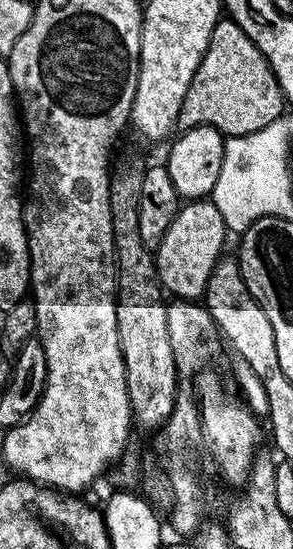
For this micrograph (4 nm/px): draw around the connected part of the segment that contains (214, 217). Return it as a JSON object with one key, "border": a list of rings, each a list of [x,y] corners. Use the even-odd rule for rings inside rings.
{"border":[[[210,200],[186,202],[155,250],[157,274],[164,290],[182,300],[202,298],[210,275],[221,259],[225,237],[227,230],[223,217]]]}

